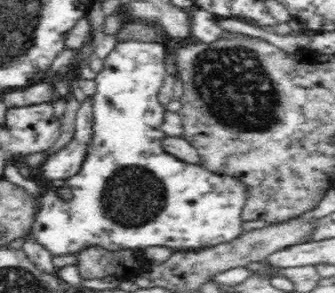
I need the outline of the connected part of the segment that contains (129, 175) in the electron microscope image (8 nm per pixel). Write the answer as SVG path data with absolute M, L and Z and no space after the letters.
M134 39L117 42L114 50L104 58L104 67L96 74L94 79L96 92L93 95L93 133L85 148L84 162L81 164L80 170L65 181L65 186L70 188L70 192L72 192L72 198L64 200L52 187L47 187L39 198L40 207L36 215L38 218L36 218L32 230L34 230L36 240L42 242L52 252L53 256L76 254L76 252L82 252L82 250L92 248L92 246L93 248L104 248L104 250L110 250L110 252L130 248L144 249L147 246L166 246L166 248L172 248L175 252L198 251L226 244L243 236L245 220L242 218L242 212L248 196L245 186L233 176L216 174L204 168L204 166L187 164L187 162L180 160L176 155L172 155L164 149L164 140L168 138L168 135L163 130L163 120L169 110L164 109L164 102L160 102L160 86L164 84L164 78L169 74L169 71L166 71L166 60L168 60L168 50L166 50L164 44L158 44L154 41L139 42Z

